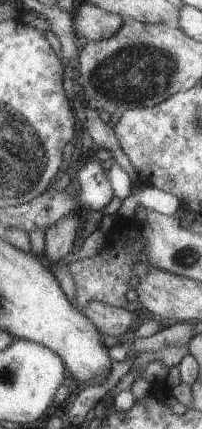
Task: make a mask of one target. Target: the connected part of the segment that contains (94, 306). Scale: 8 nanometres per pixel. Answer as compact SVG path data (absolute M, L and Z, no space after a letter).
M92 301L83 310L86 310L86 315L93 320L94 326L98 326L98 330L102 334L111 337L125 336L132 320L134 320L130 311L114 308L114 306L108 303L104 304L104 302Z

